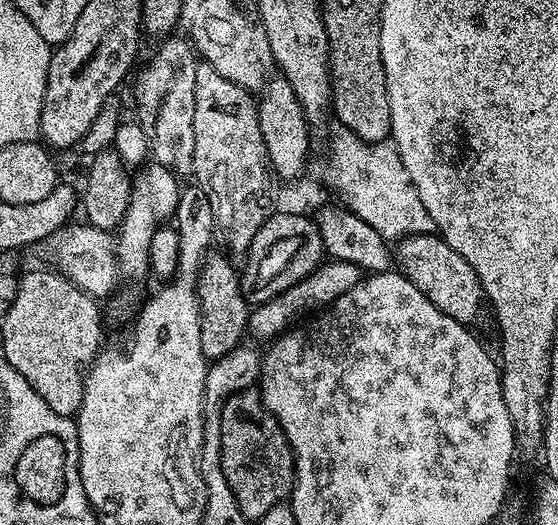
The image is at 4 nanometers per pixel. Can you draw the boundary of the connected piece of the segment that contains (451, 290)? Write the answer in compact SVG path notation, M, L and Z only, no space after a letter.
M437 233L429 235L409 235L401 240L396 247L396 267L402 272L436 309L448 313L452 321L460 321L464 326L473 328L474 322L482 315L482 303L484 307L484 296L482 286L468 261L452 249L442 240L442 236Z

